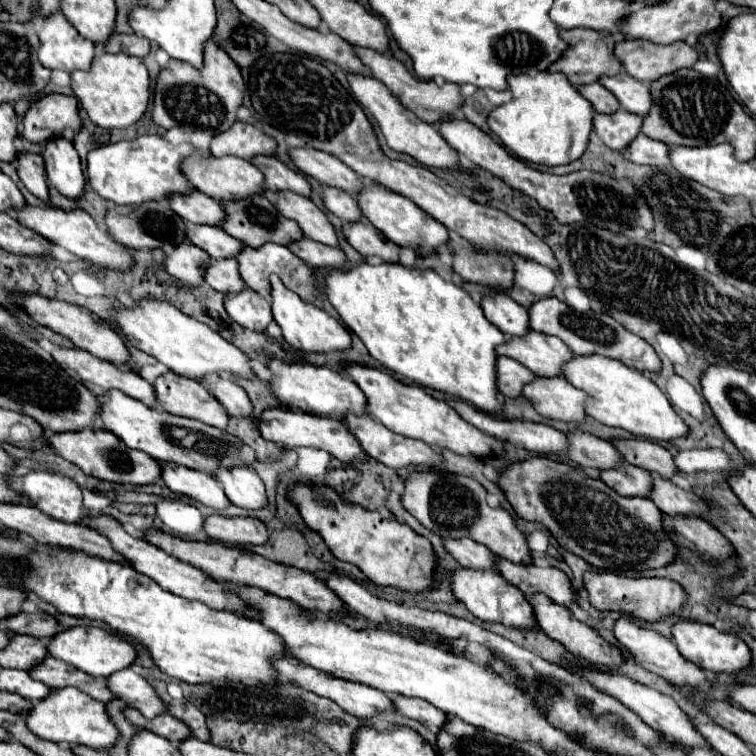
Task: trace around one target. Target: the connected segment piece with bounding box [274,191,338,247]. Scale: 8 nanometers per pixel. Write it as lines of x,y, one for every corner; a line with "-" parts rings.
280,191
274,205
286,219
292,219
298,223
304,237
310,237
330,247
338,247
334,227
308,197
298,195
294,191

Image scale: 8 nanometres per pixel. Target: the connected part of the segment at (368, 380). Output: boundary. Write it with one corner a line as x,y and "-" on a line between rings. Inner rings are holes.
346,363
344,373
364,391
368,415
378,419
382,425
390,427
390,431
400,433
410,439
420,439
420,441
428,443
430,447
450,449
456,455
486,457
492,453
504,453
502,443
498,439
494,439
494,437
478,431
474,425
466,423
450,405
430,397
422,387
406,385
402,381
396,381
390,373
384,373
380,369
360,365
360,363

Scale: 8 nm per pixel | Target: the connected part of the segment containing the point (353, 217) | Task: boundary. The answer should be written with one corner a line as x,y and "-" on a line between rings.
322,187
322,203
324,207
334,213
336,217
340,217
342,221
364,221
360,219
360,211
356,211
356,199
352,199
352,195
336,189
336,187

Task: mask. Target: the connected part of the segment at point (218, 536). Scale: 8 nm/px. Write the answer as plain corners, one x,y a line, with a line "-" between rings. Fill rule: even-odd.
210,515
204,519
204,531
210,539
232,545
264,545
268,541
268,531
256,517

